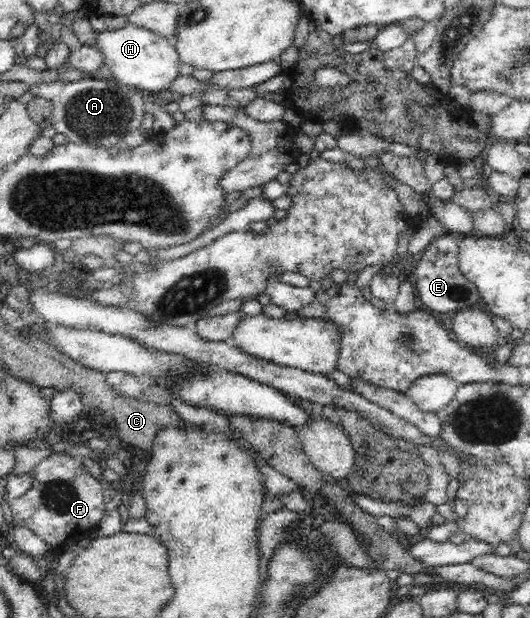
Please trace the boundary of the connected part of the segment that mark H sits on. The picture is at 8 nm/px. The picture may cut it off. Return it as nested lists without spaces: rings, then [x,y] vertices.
[[[127,23],[120,30],[100,32],[95,47],[103,54],[105,64],[117,81],[141,93],[169,90],[170,83],[179,75],[179,56],[173,38],[163,38],[156,32]]]

